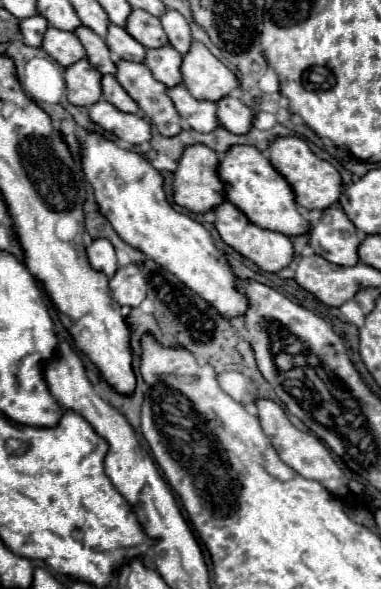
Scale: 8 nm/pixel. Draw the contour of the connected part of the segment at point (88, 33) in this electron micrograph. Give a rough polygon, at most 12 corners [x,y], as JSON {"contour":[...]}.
{"contour":[[88,27],[74,31],[86,47],[86,59],[102,75],[114,75],[116,65],[102,37]]}

